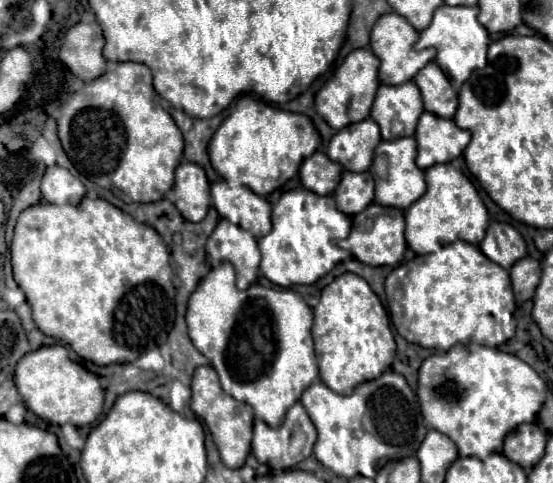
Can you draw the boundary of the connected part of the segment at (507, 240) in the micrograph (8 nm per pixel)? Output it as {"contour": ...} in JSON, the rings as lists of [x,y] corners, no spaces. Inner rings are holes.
{"contour":[[[493,222],[487,228],[487,236],[479,244],[479,248],[489,260],[507,270],[527,254],[527,244],[523,236],[505,222]]]}

